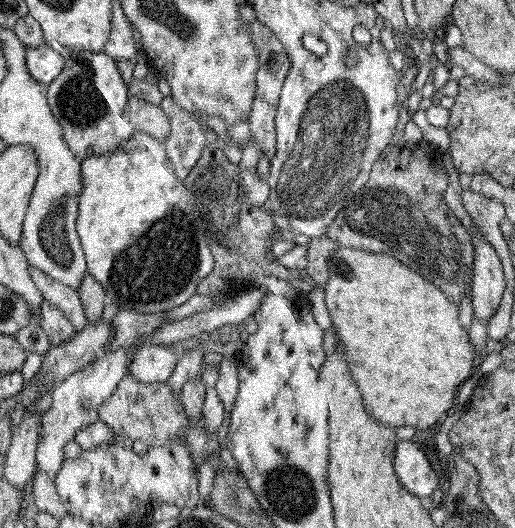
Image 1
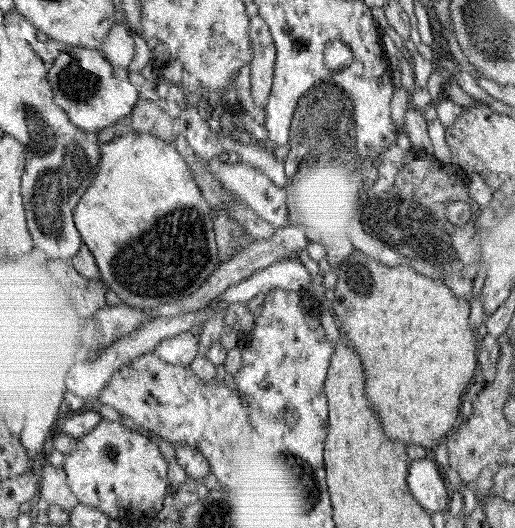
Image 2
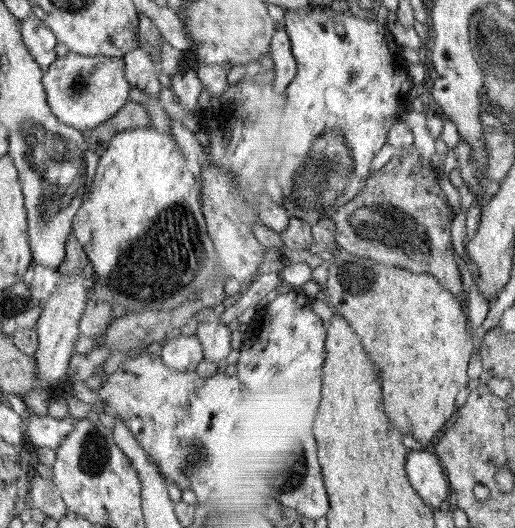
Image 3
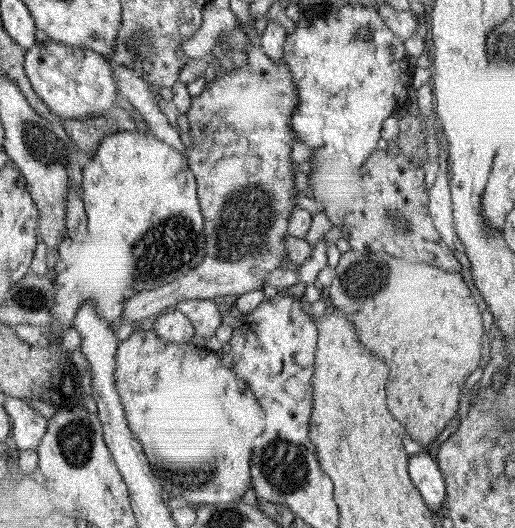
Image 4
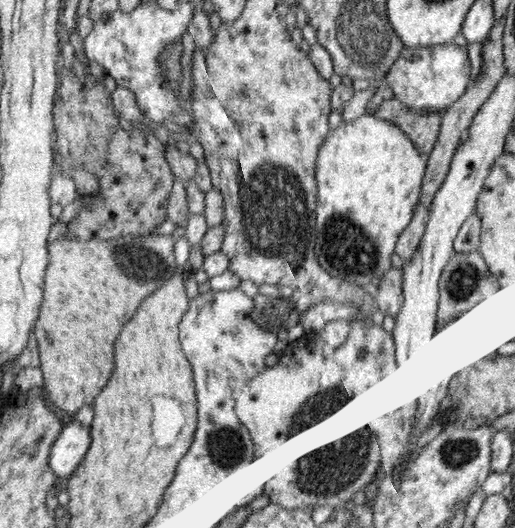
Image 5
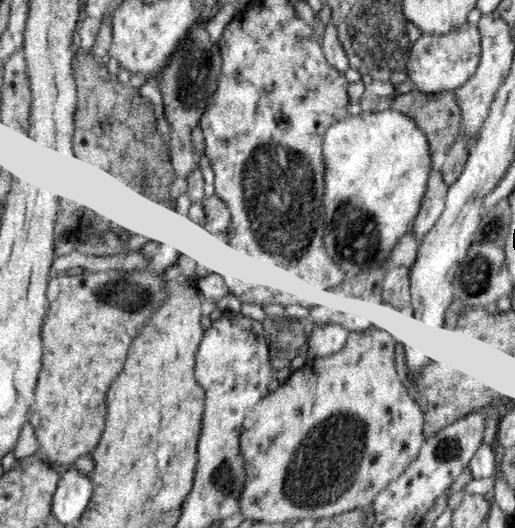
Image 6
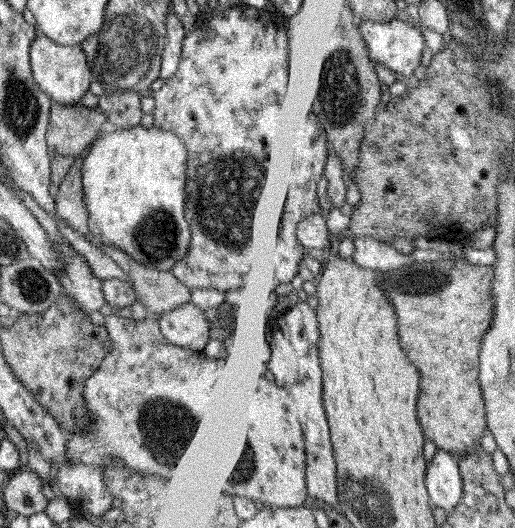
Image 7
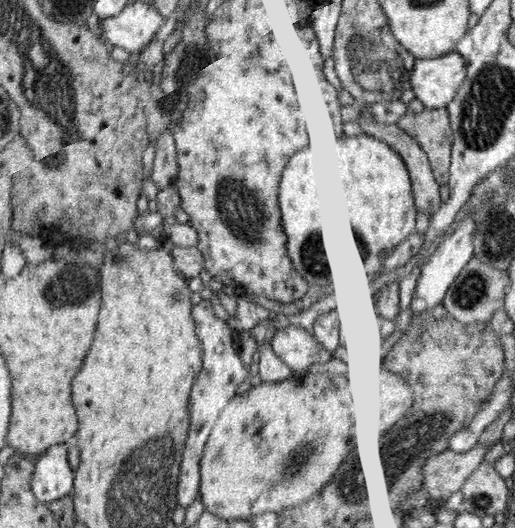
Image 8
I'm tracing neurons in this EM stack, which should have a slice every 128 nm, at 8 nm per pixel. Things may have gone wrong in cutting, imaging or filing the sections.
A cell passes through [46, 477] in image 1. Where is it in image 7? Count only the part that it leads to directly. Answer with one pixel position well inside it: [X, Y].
[22, 492]

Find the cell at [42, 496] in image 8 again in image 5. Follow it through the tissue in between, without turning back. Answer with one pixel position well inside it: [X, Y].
[67, 450]

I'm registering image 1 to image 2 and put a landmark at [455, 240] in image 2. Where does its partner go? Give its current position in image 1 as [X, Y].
[429, 218]

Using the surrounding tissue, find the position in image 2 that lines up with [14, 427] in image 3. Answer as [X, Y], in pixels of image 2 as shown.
[25, 419]

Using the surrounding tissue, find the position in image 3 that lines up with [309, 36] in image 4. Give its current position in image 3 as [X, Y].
[319, 36]

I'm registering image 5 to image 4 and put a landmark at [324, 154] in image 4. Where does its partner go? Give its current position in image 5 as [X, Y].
[190, 129]

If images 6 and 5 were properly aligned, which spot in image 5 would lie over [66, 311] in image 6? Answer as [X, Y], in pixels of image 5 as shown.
[67, 266]

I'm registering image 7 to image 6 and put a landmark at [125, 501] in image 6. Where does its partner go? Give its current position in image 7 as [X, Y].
[394, 485]

